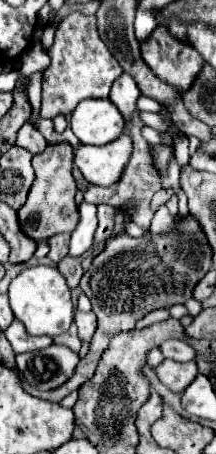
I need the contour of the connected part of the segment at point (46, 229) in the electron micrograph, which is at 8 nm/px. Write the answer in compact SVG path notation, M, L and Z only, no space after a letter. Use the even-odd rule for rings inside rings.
M69 144L47 146L43 154L33 156L33 168L37 178L31 186L27 202L17 210L17 220L19 220L21 232L35 242L51 238L59 232L73 232L77 228L77 222L79 222L79 212L75 204L77 188L71 172L71 162L73 162L73 152Z

